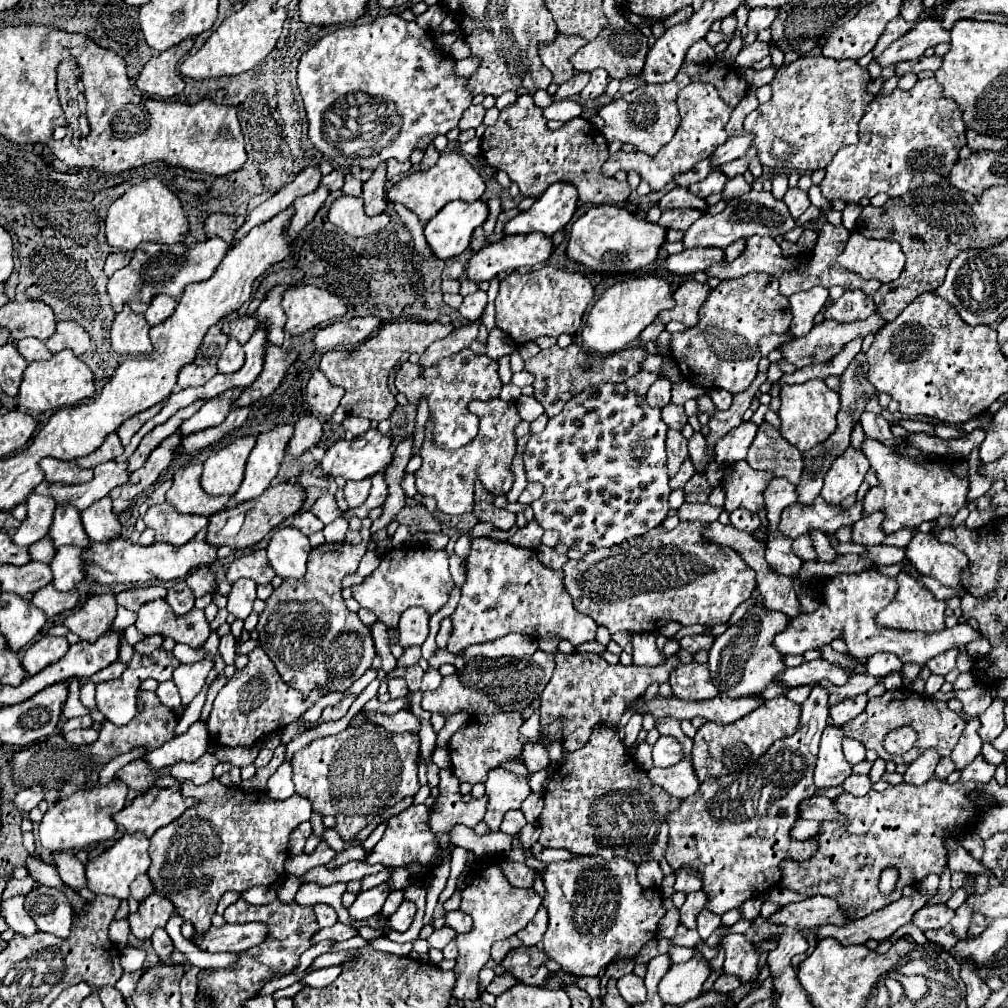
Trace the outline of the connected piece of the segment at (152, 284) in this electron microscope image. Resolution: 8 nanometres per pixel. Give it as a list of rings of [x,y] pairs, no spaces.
[[[208,239],[204,243],[192,245],[160,245],[160,243],[146,243],[138,245],[132,255],[132,261],[116,271],[108,281],[108,295],[112,299],[114,311],[120,311],[124,305],[130,305],[136,313],[144,313],[150,301],[156,295],[170,295],[180,299],[182,291],[190,283],[200,283],[212,277],[214,269],[220,265],[222,257],[232,245],[226,245],[222,239]]]

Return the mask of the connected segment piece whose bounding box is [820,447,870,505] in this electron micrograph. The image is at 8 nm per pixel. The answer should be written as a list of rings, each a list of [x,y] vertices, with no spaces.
[[[848,447],[824,475],[824,487],[820,495],[828,503],[838,505],[844,497],[854,495],[858,491],[868,469],[870,467],[866,465],[866,457],[862,457],[862,453],[854,447]]]

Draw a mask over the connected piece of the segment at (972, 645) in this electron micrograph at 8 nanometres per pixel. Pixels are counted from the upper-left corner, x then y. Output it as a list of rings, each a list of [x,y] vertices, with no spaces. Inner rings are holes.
[[[978,639],[970,642],[967,646],[967,653],[971,656],[975,661],[985,657],[992,649],[990,643],[984,639]]]

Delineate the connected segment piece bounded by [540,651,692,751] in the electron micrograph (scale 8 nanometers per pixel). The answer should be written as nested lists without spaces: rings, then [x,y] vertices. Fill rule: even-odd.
[[[678,651],[676,655],[668,657],[664,665],[658,667],[638,667],[638,665],[608,665],[600,655],[592,653],[574,653],[570,657],[556,653],[556,669],[550,683],[544,687],[540,695],[540,719],[548,725],[554,717],[566,717],[566,729],[570,729],[570,737],[562,741],[566,751],[576,751],[586,745],[592,727],[602,719],[616,729],[620,721],[622,705],[630,701],[630,697],[640,697],[646,687],[654,681],[664,683],[668,681],[670,671],[680,665],[680,661],[692,661],[692,655],[686,651]]]

